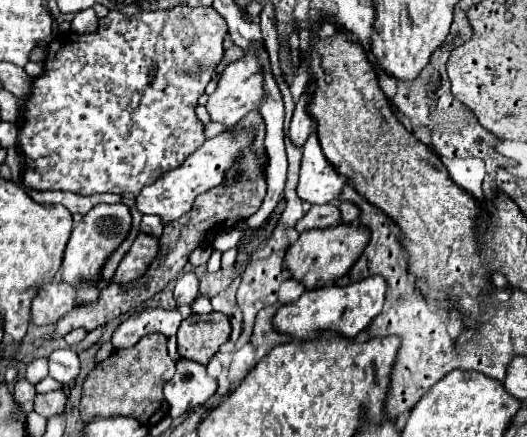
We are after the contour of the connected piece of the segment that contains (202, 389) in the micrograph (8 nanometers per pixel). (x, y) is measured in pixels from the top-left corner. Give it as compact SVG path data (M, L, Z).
M180 359L176 363L176 373L164 385L164 397L170 405L170 417L180 417L194 407L204 405L218 389L216 379L206 373L202 363Z

